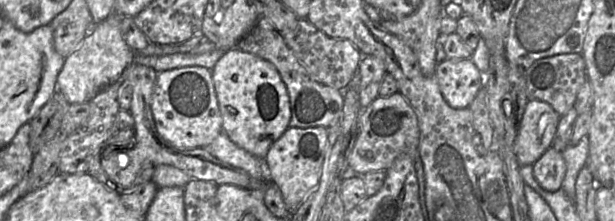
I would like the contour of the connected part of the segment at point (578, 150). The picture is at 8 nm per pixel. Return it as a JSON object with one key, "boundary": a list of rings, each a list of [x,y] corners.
{"boundary":[[[583,137],[578,144],[568,145],[562,150],[566,163],[566,173],[562,183],[562,191],[575,202],[575,186],[579,172],[588,165],[590,155],[590,137]]]}

